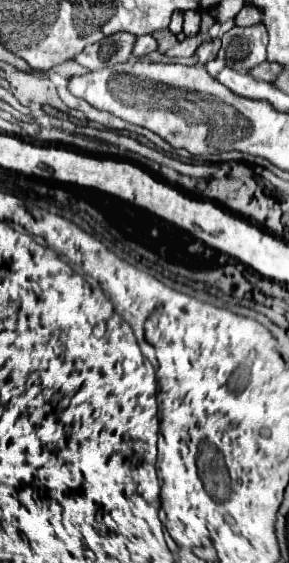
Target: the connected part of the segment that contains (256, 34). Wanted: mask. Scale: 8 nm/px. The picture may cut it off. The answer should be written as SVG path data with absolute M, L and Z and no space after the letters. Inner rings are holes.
M256 24L250 28L234 26L222 36L222 54L226 66L246 74L250 68L266 60L268 34L266 26Z

